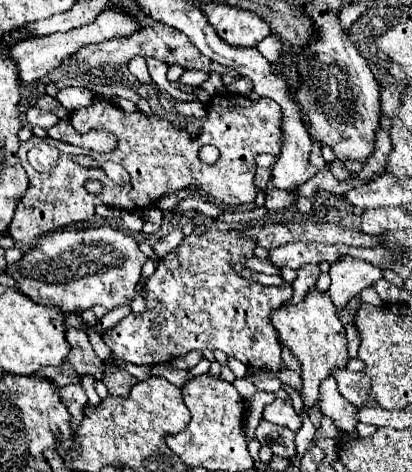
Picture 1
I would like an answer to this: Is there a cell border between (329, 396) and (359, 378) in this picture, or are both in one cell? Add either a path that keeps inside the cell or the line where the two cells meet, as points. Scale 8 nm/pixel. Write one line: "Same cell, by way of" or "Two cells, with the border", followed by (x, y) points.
Two cells, with the border (333, 375), (343, 398), (358, 409)

